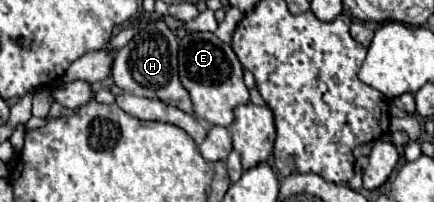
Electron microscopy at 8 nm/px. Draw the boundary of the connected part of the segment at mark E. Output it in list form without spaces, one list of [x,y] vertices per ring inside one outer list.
[[[186,32],[180,36],[178,76],[190,94],[194,116],[200,122],[228,128],[234,122],[234,108],[250,102],[238,56],[212,32]]]

